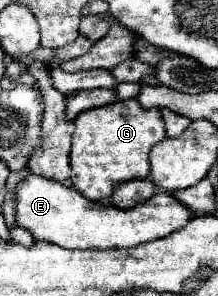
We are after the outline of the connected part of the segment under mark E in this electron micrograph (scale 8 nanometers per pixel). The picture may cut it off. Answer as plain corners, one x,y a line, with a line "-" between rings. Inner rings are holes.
30,174
16,188
16,222
32,232
36,240
50,240
64,248
132,248
156,238
164,238
170,232
184,228
190,220
190,210
176,202
170,192
156,192
144,204
136,208
116,208
110,204
98,204
84,198
76,188
66,188
56,180

